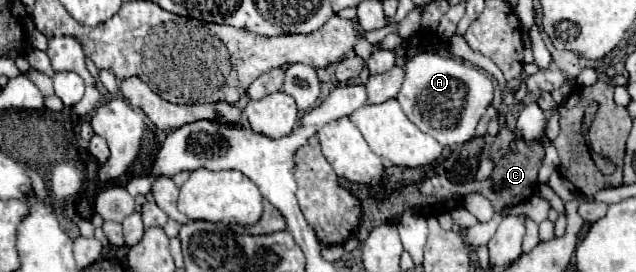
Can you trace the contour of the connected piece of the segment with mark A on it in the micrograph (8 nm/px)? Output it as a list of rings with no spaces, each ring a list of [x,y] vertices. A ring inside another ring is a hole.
[[[421,52],[405,66],[405,80],[397,100],[405,116],[425,134],[433,136],[441,146],[461,146],[475,136],[475,128],[493,100],[491,76],[479,72],[453,58],[443,58],[435,52]]]

